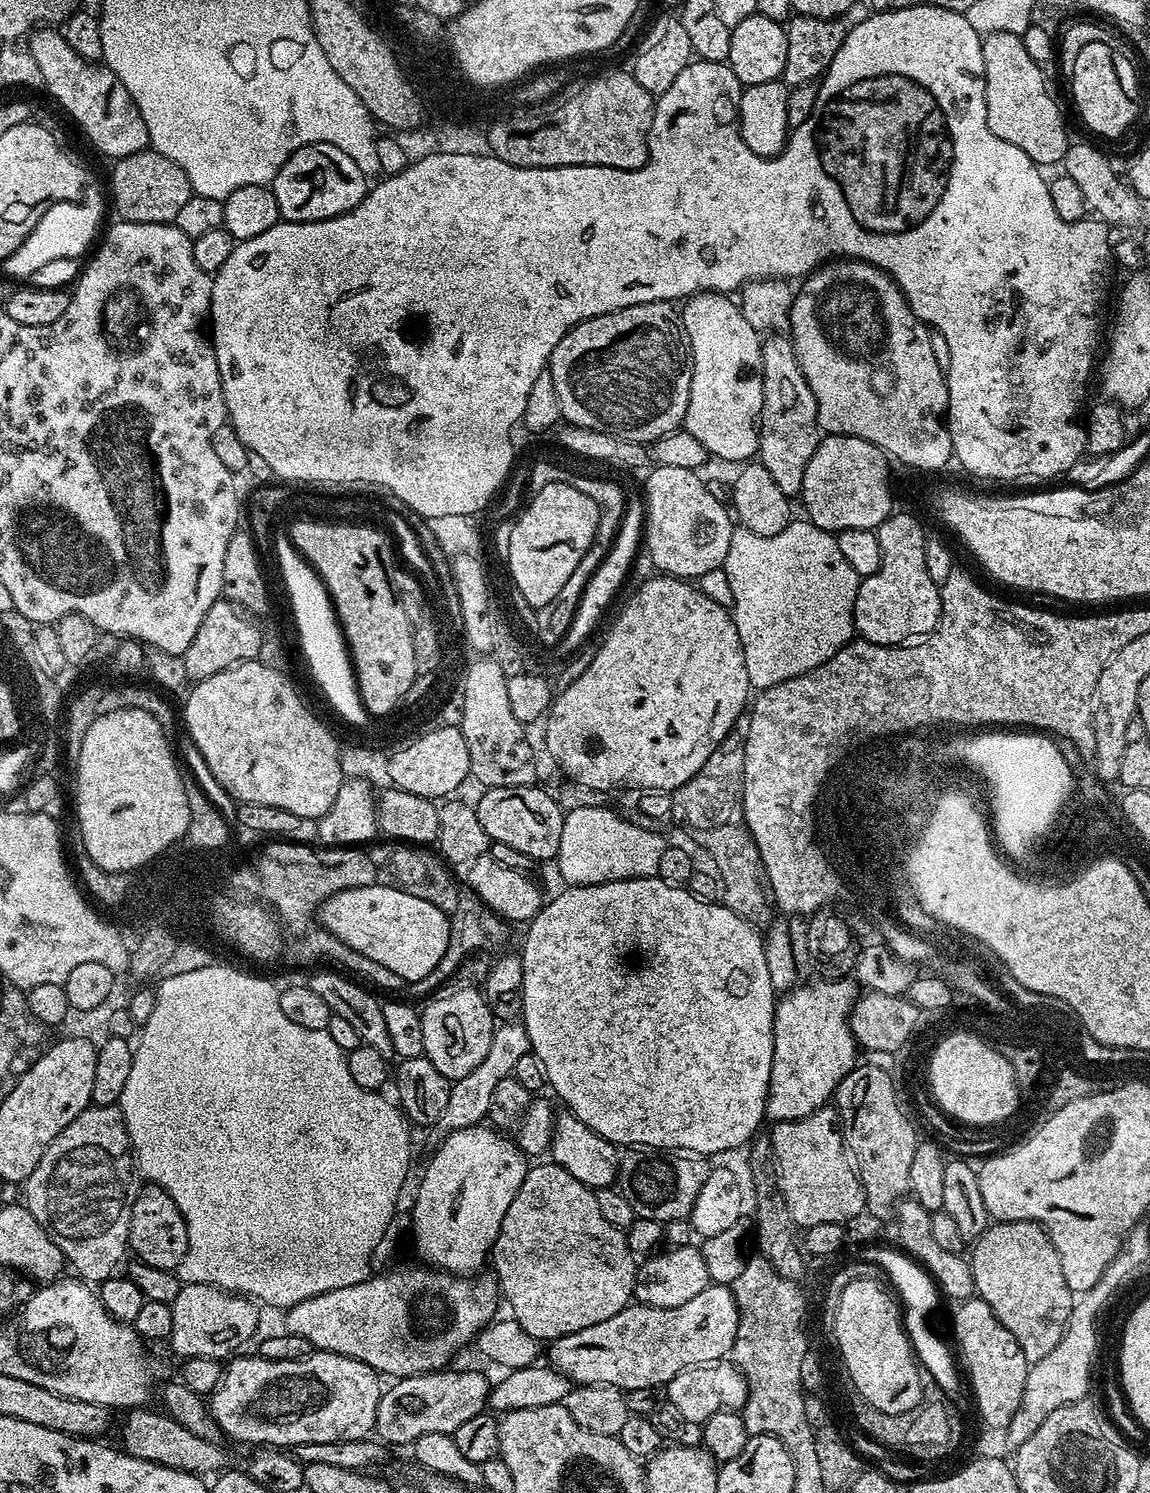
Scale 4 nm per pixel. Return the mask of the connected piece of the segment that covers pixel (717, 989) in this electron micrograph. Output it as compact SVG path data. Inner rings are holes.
M643 876L633 880L611 880L605 884L581 884L568 886L556 896L556 904L545 903L540 912L530 921L532 927L532 964L530 960L530 992L532 988L532 1004L525 1003L522 1008L522 1023L528 1031L532 1043L532 1051L542 1058L542 1066L546 1066L546 1074L551 1091L556 1091L564 1099L563 1107L571 1112L590 1130L594 1130L604 1140L617 1146L635 1146L640 1150L675 1150L680 1154L695 1154L701 1158L713 1158L719 1152L732 1152L749 1143L761 1131L760 1123L766 1120L768 1110L768 1087L770 1086L770 1070L774 1058L774 1014L778 993L770 982L770 970L766 970L766 954L761 933L751 923L744 920L734 910L727 908L723 902L709 904L700 900L687 887L675 888L673 884L662 882L659 876Z

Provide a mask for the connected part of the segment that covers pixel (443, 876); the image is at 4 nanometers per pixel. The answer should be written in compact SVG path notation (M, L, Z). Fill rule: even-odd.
M407 842L378 843L373 843L370 848L377 885L414 894L414 898L422 898L436 906L438 910L449 914L455 910L460 884L448 873L449 865L435 851L424 846L413 846Z

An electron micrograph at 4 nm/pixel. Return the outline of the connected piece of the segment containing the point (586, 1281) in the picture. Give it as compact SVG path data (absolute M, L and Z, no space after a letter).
M536 1162L529 1167L528 1173L526 1174L526 1178L522 1182L522 1186L518 1190L518 1194L514 1194L514 1202L510 1202L510 1210L506 1210L506 1218L502 1218L502 1226L498 1230L498 1238L492 1244L492 1250L490 1253L490 1268L492 1264L492 1268L496 1273L494 1273L494 1279L498 1285L499 1291L502 1293L502 1300L508 1303L508 1308L510 1311L511 1319L514 1319L520 1323L522 1326L522 1330L526 1330L526 1334L530 1334L534 1339L541 1342L551 1342L553 1340L557 1340L558 1338L562 1338L563 1336L569 1336L570 1334L574 1334L578 1330L586 1330L586 1326L594 1326L598 1322L606 1322L606 1318L614 1318L614 1314L618 1314L622 1309L627 1308L630 1301L633 1299L635 1290L636 1290L636 1274L638 1271L638 1260L633 1252L628 1249L628 1238L627 1235L623 1231L620 1232L615 1228L614 1225L611 1224L610 1221L604 1217L604 1212L600 1209L600 1204L596 1201L597 1193L593 1191L591 1188L587 1188L585 1184L582 1182L578 1182L578 1178L574 1178L570 1174L566 1174L566 1170L562 1170L562 1166L558 1166L557 1164L551 1162L545 1162L545 1164L538 1164L542 1162Z

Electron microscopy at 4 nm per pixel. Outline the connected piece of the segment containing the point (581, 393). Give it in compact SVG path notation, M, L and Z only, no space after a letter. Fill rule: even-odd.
M659 300L635 304L574 325L554 346L547 371L552 373L554 386L558 386L560 415L573 428L626 434L636 444L648 446L683 425L690 402L692 365L688 335L675 303Z

